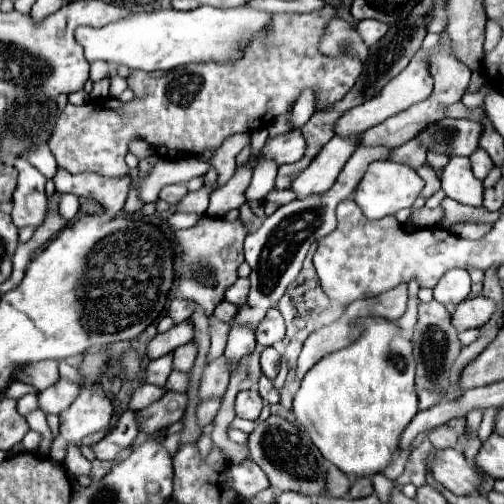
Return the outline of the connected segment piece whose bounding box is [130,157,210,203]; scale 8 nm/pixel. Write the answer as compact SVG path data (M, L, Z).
M186 157L180 161L160 159L146 179L138 181L138 173L130 173L130 177L132 177L132 183L140 183L142 201L150 203L150 201L156 201L156 197L164 185L186 183L192 177L204 175L208 169L210 169L210 165L198 161L196 157Z

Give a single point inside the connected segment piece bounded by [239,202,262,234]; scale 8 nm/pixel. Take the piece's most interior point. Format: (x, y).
(252, 223)

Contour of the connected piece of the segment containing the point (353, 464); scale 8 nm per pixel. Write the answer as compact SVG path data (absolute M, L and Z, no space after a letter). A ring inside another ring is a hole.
M360 319L358 325L364 329L358 341L326 355L306 373L294 397L292 413L326 461L334 463L348 477L362 479L384 471L392 463L392 453L398 451L402 431L418 413L418 397L414 391L416 365L412 359L412 345L400 337L400 329L384 319Z

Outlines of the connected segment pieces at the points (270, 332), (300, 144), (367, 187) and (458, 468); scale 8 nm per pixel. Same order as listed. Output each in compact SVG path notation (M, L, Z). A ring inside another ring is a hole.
M272 307L256 327L256 341L262 347L270 347L282 339L284 339L284 319L280 311Z
M300 129L268 139L262 149L262 157L274 159L278 165L296 163L304 157L304 153L306 153L306 139Z
M374 161L368 165L368 171L364 173L362 181L358 183L354 191L354 201L368 219L382 219L386 215L394 215L396 211L404 207L412 207L422 187L424 183L412 167L396 163L396 161Z
M442 449L436 451L428 467L438 483L442 483L454 495L472 495L478 491L482 475L470 465L462 451L458 449Z

